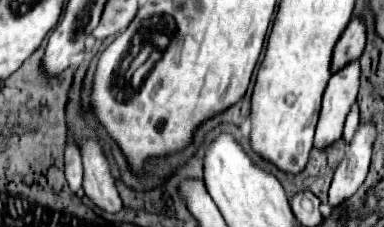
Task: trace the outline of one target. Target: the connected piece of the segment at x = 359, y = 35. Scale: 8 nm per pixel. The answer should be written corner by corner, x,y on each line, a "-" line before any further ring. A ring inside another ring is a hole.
354,18
350,26
344,30
338,46
334,48
334,72
340,70
342,64
350,62
350,58
360,58
366,46
366,24
362,18

